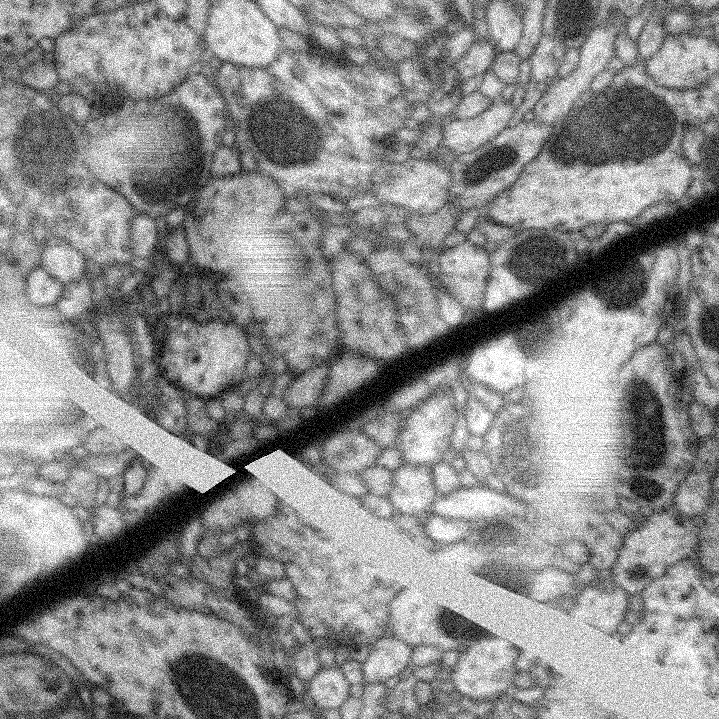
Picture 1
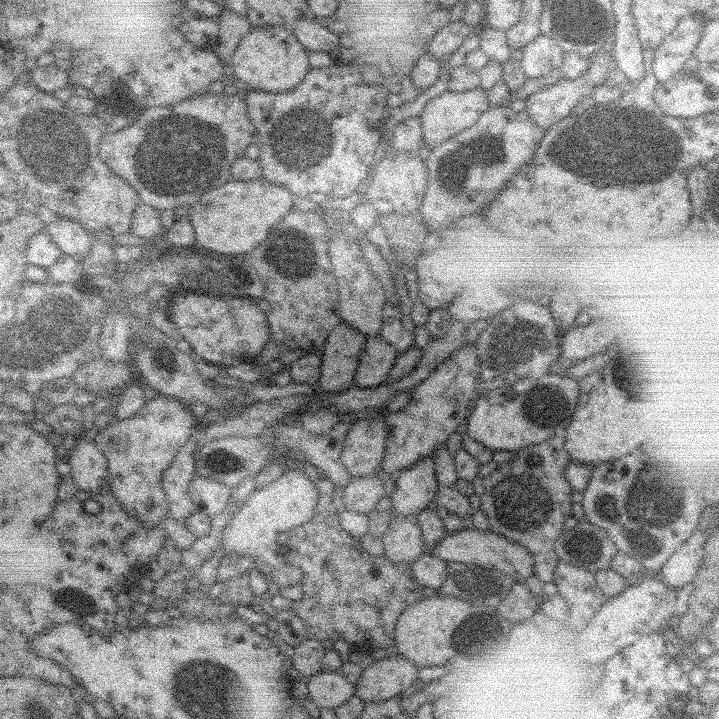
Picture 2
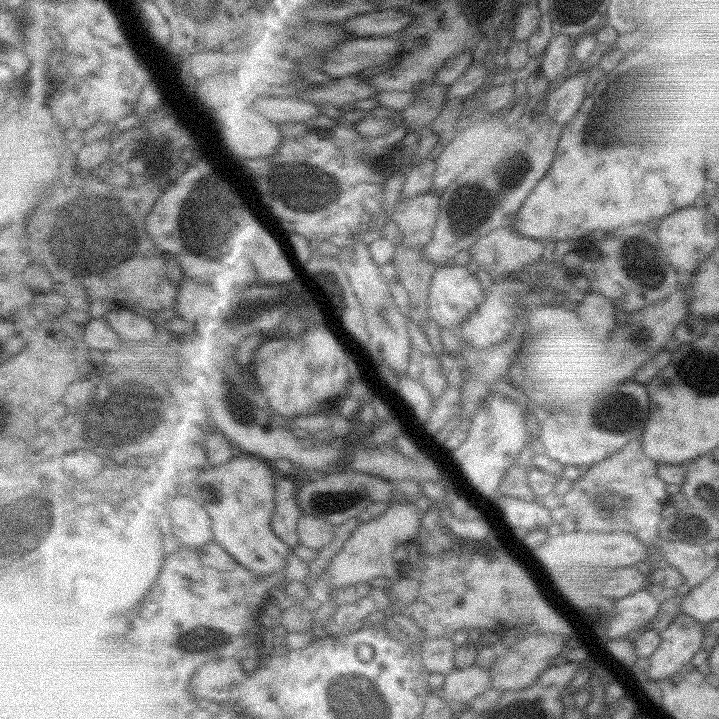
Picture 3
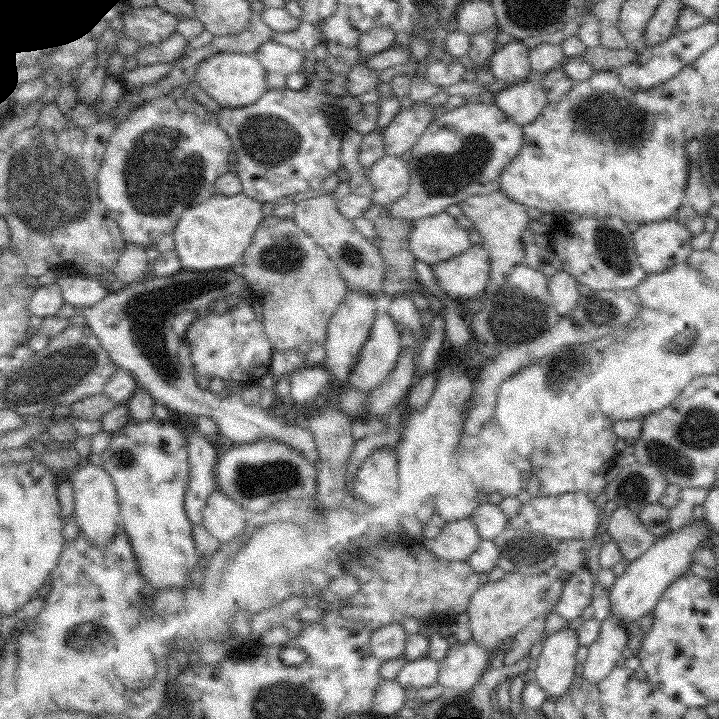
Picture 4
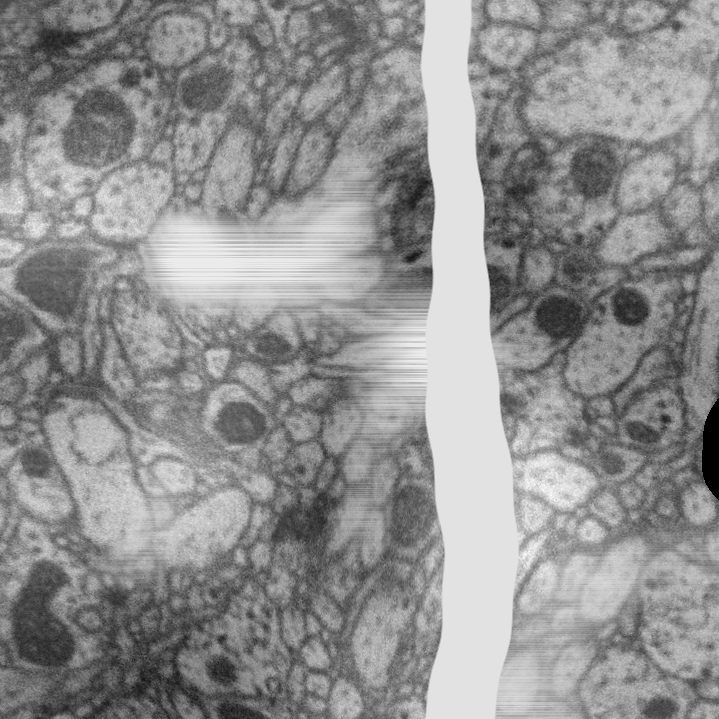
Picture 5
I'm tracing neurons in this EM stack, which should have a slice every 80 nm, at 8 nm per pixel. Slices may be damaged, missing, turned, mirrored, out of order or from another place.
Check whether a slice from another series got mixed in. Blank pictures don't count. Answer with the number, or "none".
none

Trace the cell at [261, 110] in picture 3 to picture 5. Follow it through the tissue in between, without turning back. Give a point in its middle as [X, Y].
[239, 10]

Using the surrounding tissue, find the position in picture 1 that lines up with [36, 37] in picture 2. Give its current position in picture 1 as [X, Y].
[21, 26]

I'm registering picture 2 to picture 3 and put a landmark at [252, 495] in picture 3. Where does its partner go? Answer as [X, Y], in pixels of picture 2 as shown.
[157, 443]

